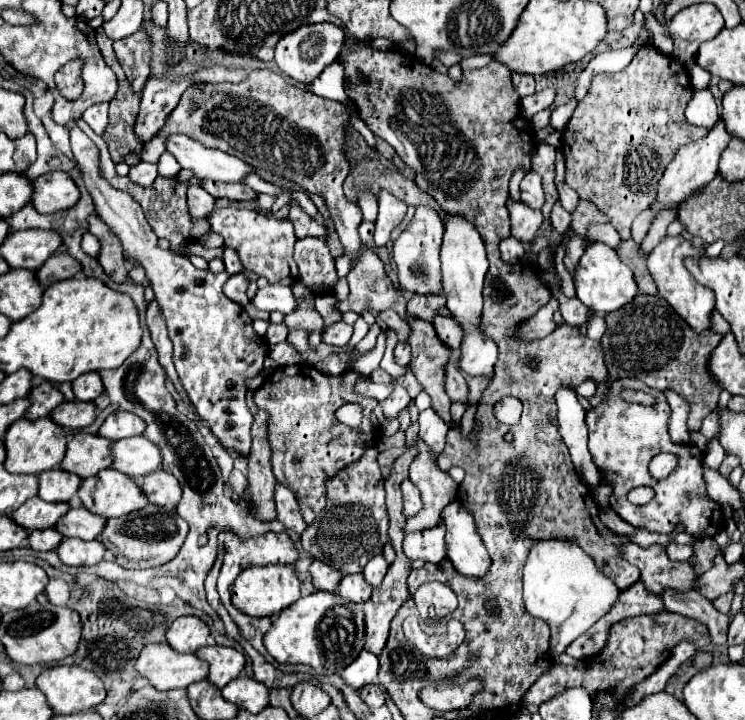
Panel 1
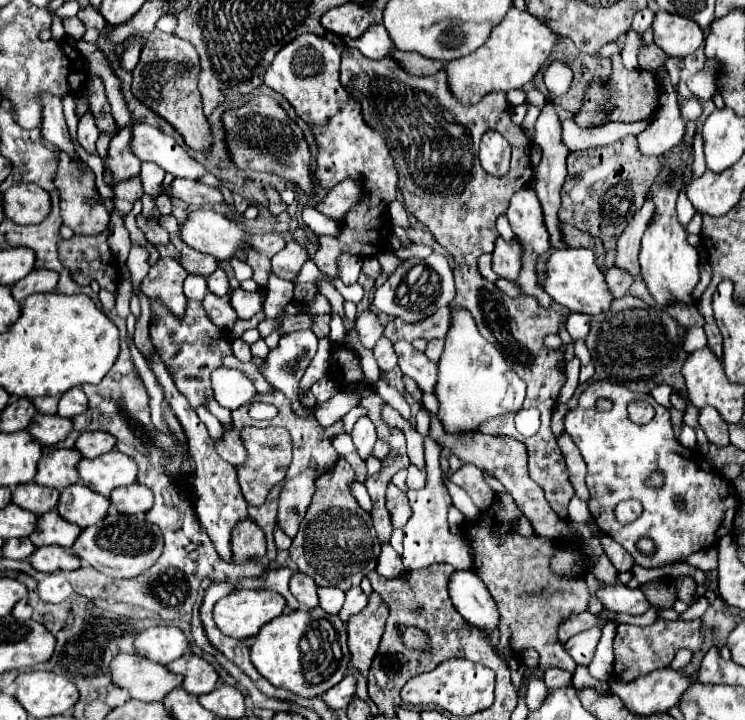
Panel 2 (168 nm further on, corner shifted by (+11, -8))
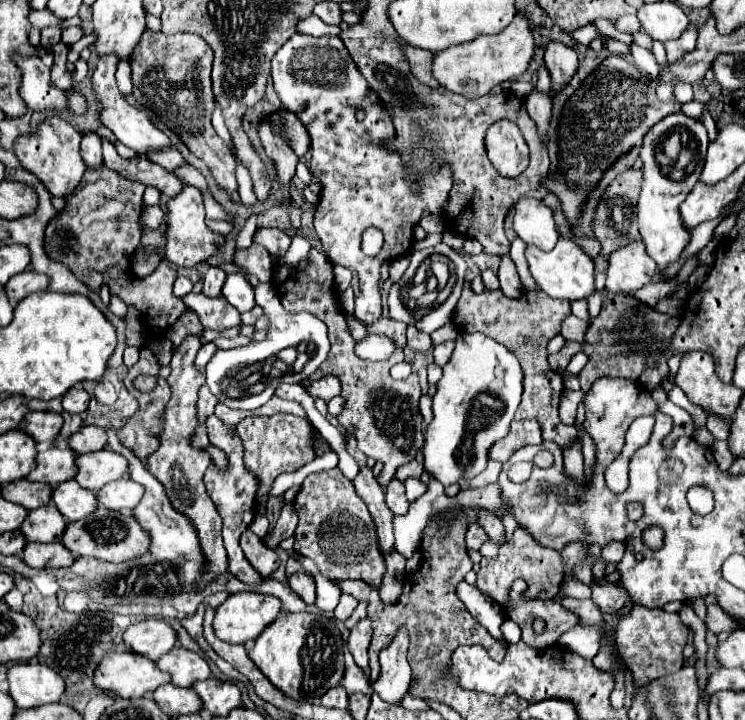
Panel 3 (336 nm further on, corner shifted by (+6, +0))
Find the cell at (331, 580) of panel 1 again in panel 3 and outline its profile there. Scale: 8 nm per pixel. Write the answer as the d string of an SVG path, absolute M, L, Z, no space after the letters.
M297 572L297 574L289 576L287 582L305 600L305 604L313 604L315 602L315 580L313 580L311 574Z

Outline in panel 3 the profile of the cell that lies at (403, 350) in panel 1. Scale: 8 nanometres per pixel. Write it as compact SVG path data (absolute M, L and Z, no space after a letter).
M369 334L365 336L361 342L357 342L357 356L361 356L363 360L387 360L395 350L393 340L389 340L387 336L377 336L377 334Z

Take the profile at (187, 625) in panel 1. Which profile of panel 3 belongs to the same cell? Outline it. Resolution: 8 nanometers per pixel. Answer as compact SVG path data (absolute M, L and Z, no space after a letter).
M147 618L127 628L125 648L143 654L151 660L159 660L177 644L177 632L161 618Z

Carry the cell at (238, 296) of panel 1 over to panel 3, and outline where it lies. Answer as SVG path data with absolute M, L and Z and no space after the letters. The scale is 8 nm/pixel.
M189 292L187 296L183 296L183 300L199 314L201 324L209 330L225 330L241 324L241 314L223 296L209 298L203 292Z

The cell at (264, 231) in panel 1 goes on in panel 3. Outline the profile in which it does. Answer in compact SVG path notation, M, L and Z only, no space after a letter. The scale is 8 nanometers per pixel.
M185 186L183 192L167 202L167 258L177 266L195 266L201 260L208 260L216 255L219 248L225 244L225 236L215 233L205 224L206 212L203 204L203 194L199 188Z

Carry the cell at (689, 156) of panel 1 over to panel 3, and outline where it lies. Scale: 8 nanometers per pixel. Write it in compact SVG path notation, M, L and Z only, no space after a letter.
M635 240L633 244L627 244L625 248L619 248L617 252L613 252L613 256L609 256L605 288L613 294L633 294L635 290L649 284L655 272L657 266L647 256L643 242Z

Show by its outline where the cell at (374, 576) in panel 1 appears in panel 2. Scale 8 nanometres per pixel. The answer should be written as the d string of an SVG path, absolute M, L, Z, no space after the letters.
M356 586L356 588L350 588L350 590L346 592L346 602L344 602L344 606L340 608L338 616L340 616L342 622L346 622L350 616L358 614L362 608L366 608L366 596L364 596L364 592L360 590L360 586Z

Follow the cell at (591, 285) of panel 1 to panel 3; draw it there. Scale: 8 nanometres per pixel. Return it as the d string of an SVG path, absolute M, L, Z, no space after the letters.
M561 238L551 252L543 252L535 246L527 246L525 250L529 270L537 282L537 286L549 294L551 298L561 300L583 300L595 290L595 264L593 260L571 240Z

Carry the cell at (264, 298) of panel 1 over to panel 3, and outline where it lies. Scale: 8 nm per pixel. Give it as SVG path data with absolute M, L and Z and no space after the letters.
M229 274L223 290L221 290L223 298L227 298L227 302L231 302L239 312L249 312L255 306L255 294L251 284L247 282L247 278L243 274Z

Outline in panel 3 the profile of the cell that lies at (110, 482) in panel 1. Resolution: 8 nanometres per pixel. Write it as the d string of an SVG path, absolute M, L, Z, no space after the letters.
M75 480L59 484L53 490L53 502L69 522L83 520L85 516L89 516L89 512L95 512L99 506L95 492L81 488Z

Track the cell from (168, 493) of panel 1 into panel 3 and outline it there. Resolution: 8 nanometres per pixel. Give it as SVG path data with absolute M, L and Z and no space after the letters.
M117 480L117 482L109 482L105 484L99 492L97 492L97 500L99 504L103 504L105 508L111 510L133 510L143 496L143 488L141 484L133 482L133 480Z

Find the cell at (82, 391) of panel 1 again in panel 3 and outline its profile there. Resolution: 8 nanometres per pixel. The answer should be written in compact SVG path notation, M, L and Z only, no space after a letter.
M69 388L69 392L65 392L63 396L63 410L71 412L71 414L81 414L87 410L91 402L91 396L85 392L85 388Z

